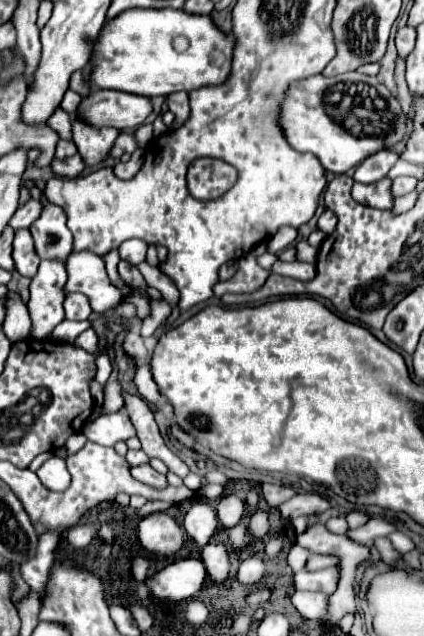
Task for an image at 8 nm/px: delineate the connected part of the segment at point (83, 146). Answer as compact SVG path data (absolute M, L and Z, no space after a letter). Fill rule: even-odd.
M78 117L72 121L72 127L74 127L74 143L86 165L102 163L108 151L112 149L114 139L120 133L114 131L114 127L90 127L88 123L82 123L82 119Z

